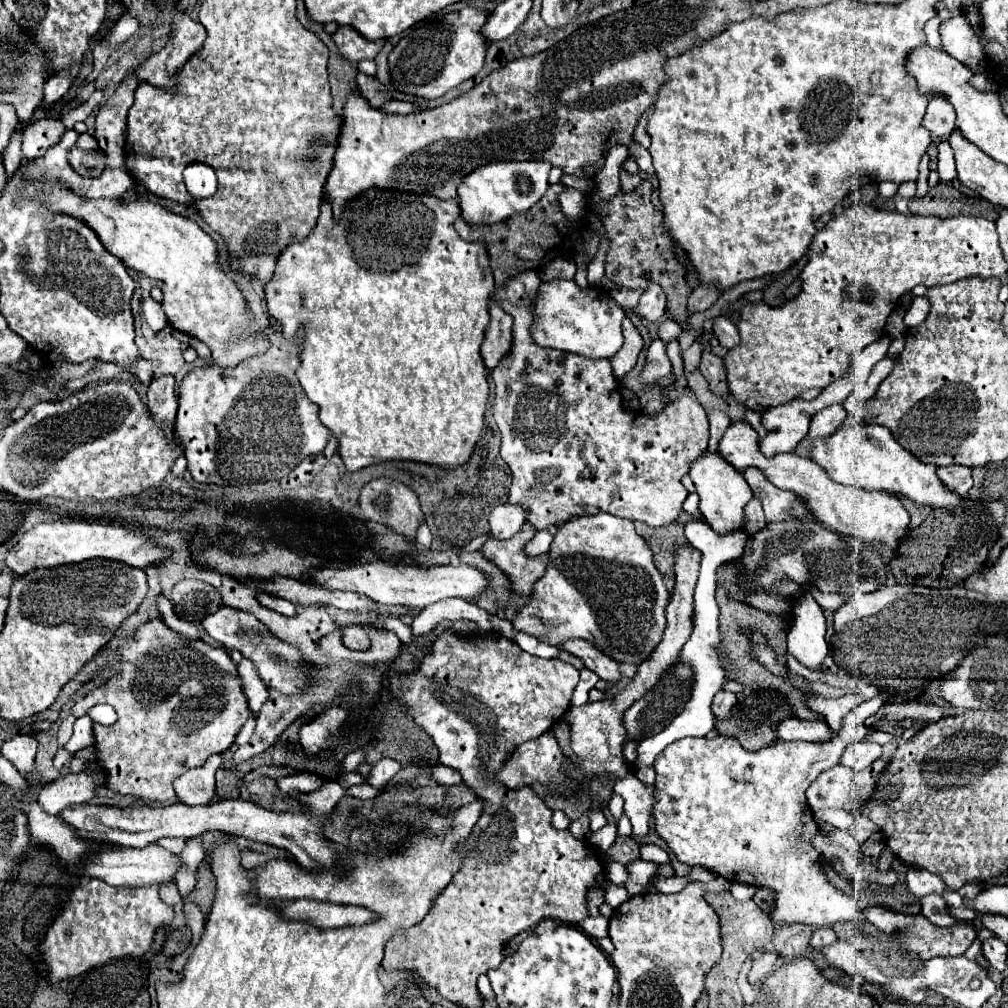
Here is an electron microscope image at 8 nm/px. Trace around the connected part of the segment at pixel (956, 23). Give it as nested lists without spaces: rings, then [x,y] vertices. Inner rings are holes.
[[[960,15],[950,21],[944,21],[940,25],[940,37],[942,37],[942,47],[948,55],[958,59],[960,63],[968,65],[972,73],[986,73],[986,57],[984,51],[980,49],[980,39],[976,29],[972,29],[970,21]]]

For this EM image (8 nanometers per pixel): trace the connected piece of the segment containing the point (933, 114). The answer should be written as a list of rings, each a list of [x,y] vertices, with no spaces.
[[[932,97],[922,125],[936,137],[950,137],[950,133],[956,125],[954,121],[956,121],[956,113],[954,113],[950,101],[944,101],[944,97]]]

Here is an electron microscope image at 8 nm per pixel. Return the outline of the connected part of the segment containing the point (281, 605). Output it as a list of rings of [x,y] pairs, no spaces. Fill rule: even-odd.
[[[258,591],[258,601],[260,601],[260,605],[264,605],[272,611],[278,611],[282,615],[294,615],[294,609],[296,609],[290,601],[282,599],[282,597],[276,597],[276,595],[270,595],[266,591]]]

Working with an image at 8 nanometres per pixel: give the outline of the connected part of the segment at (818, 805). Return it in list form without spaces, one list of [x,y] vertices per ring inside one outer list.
[[[836,765],[832,767],[828,773],[822,773],[806,791],[806,797],[808,797],[808,805],[812,811],[820,811],[820,809],[844,809],[846,803],[850,803],[854,799],[854,793],[856,793],[856,785],[854,783],[854,771],[850,767],[844,767],[844,765]]]

